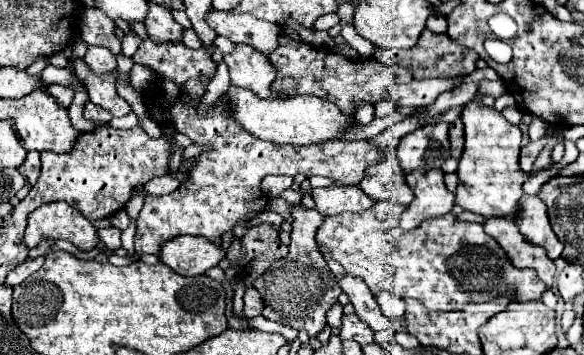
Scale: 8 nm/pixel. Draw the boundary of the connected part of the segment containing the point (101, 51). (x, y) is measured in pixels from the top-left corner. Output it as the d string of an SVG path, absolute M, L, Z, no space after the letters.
M88 44L84 62L94 70L94 74L104 74L104 72L116 68L116 56L104 46L90 46Z

